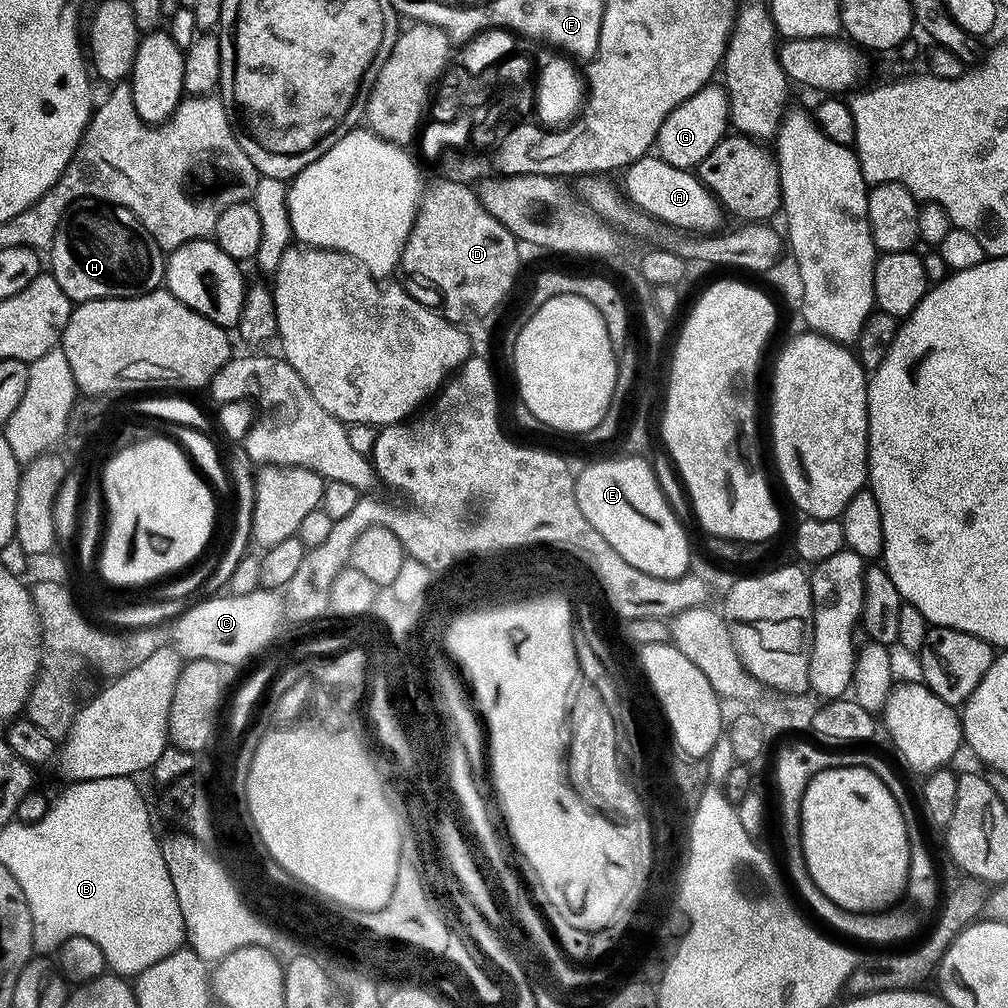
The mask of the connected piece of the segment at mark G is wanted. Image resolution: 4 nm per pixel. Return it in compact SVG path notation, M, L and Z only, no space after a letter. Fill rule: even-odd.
M709 84L683 103L680 103L662 123L656 141L661 159L675 168L689 171L699 167L702 159L723 139L730 121L728 119L728 94L723 85Z

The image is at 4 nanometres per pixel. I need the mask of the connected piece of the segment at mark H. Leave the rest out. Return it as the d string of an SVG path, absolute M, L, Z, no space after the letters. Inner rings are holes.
M76 200L68 207L56 233L50 249L52 277L62 286L62 290L73 302L86 300L125 300L131 296L144 296L155 292L164 284L165 249L138 222L138 218L121 204L109 204L106 200Z

